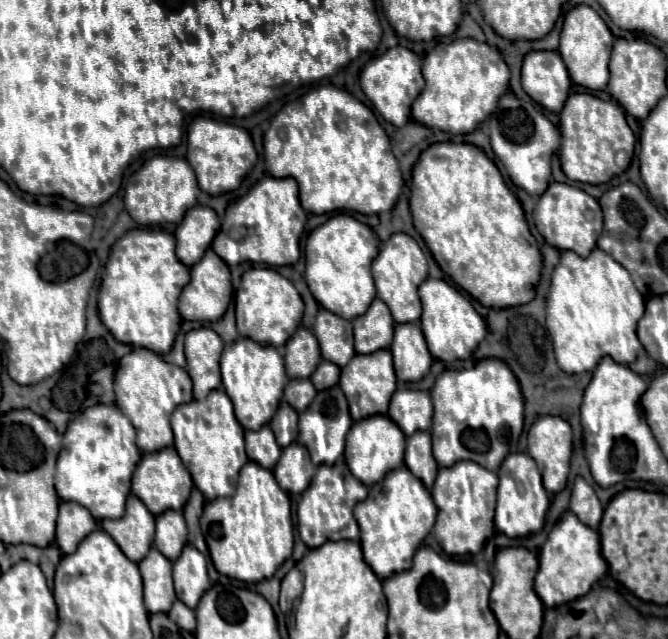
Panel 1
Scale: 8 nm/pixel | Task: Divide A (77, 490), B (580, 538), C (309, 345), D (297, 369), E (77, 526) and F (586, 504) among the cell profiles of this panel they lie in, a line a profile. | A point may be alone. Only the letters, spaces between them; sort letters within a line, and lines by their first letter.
A
B
C D
E
F

